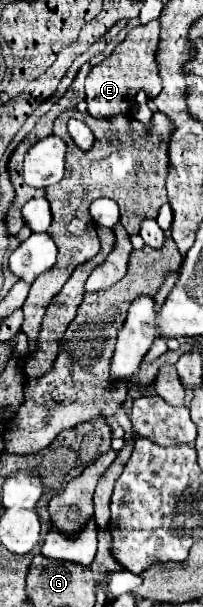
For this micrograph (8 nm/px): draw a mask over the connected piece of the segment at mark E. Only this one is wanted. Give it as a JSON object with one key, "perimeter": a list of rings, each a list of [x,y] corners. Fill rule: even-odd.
{"perimeter":[[[158,20],[132,28],[126,40],[114,48],[110,58],[90,70],[86,78],[86,102],[88,112],[92,116],[96,118],[114,118],[118,114],[130,116],[138,92],[160,92],[162,82],[158,76],[158,64],[154,60],[158,48],[158,34],[160,34]]]}

